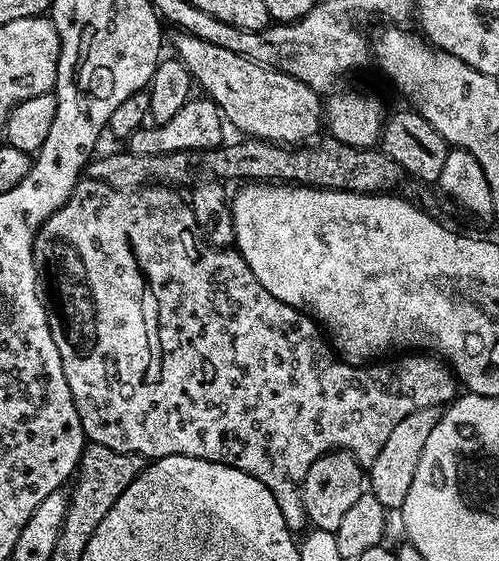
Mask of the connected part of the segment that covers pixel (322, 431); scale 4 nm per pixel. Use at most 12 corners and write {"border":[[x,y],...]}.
{"border":[[168,185],[35,235],[92,444],[233,465],[307,525],[459,382],[342,361]]}

